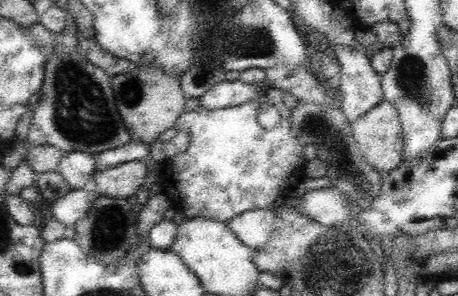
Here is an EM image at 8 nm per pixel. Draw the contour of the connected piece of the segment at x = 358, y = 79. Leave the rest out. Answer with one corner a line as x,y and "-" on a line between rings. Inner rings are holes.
332,46
332,48
340,63
341,85
338,104
340,110
352,124
353,121
373,109
383,99
382,75
375,71
375,68
371,65
370,57
365,54
363,47

